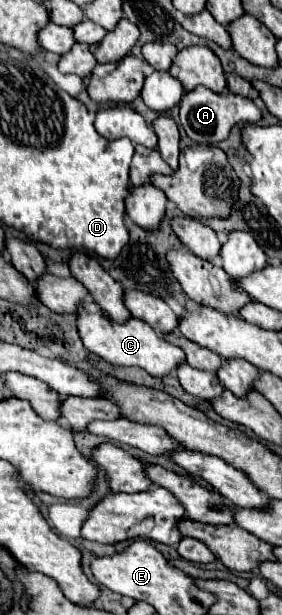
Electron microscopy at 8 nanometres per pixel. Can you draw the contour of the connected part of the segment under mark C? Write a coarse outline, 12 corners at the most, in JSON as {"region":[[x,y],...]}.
{"region":[[95,302],[77,308],[87,350],[115,366],[165,376],[185,362],[137,318],[113,322]]}

